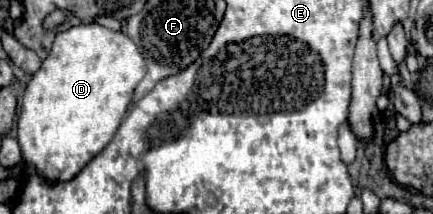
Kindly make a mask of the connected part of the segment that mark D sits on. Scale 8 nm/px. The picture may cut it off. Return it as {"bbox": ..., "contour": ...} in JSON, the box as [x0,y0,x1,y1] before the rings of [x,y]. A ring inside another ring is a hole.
{"bbox":[18,23,146,181],"contour":[[[98,23],[76,25],[56,35],[52,51],[42,61],[42,67],[32,75],[18,119],[18,145],[22,157],[48,181],[70,181],[80,169],[90,163],[110,141],[120,121],[128,111],[128,103],[140,79],[146,73],[146,63],[138,47],[126,39],[124,33],[110,31]]]}

